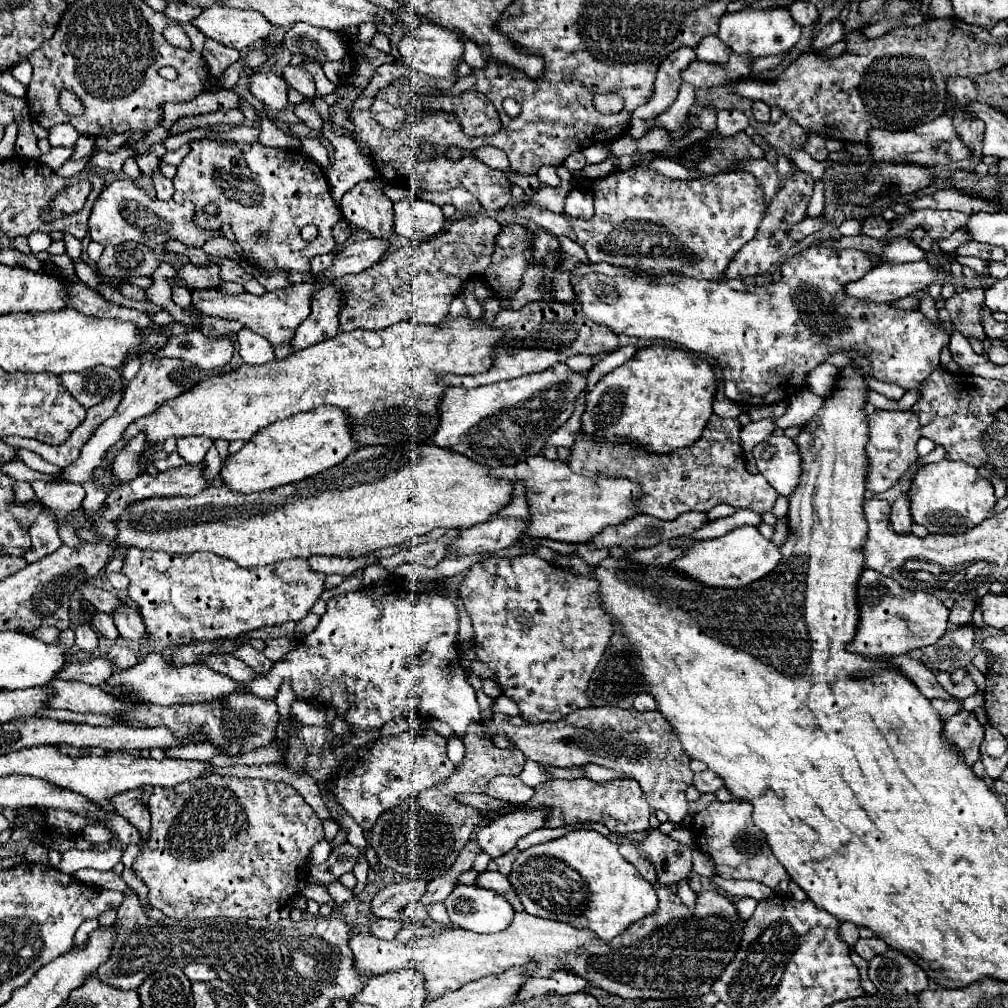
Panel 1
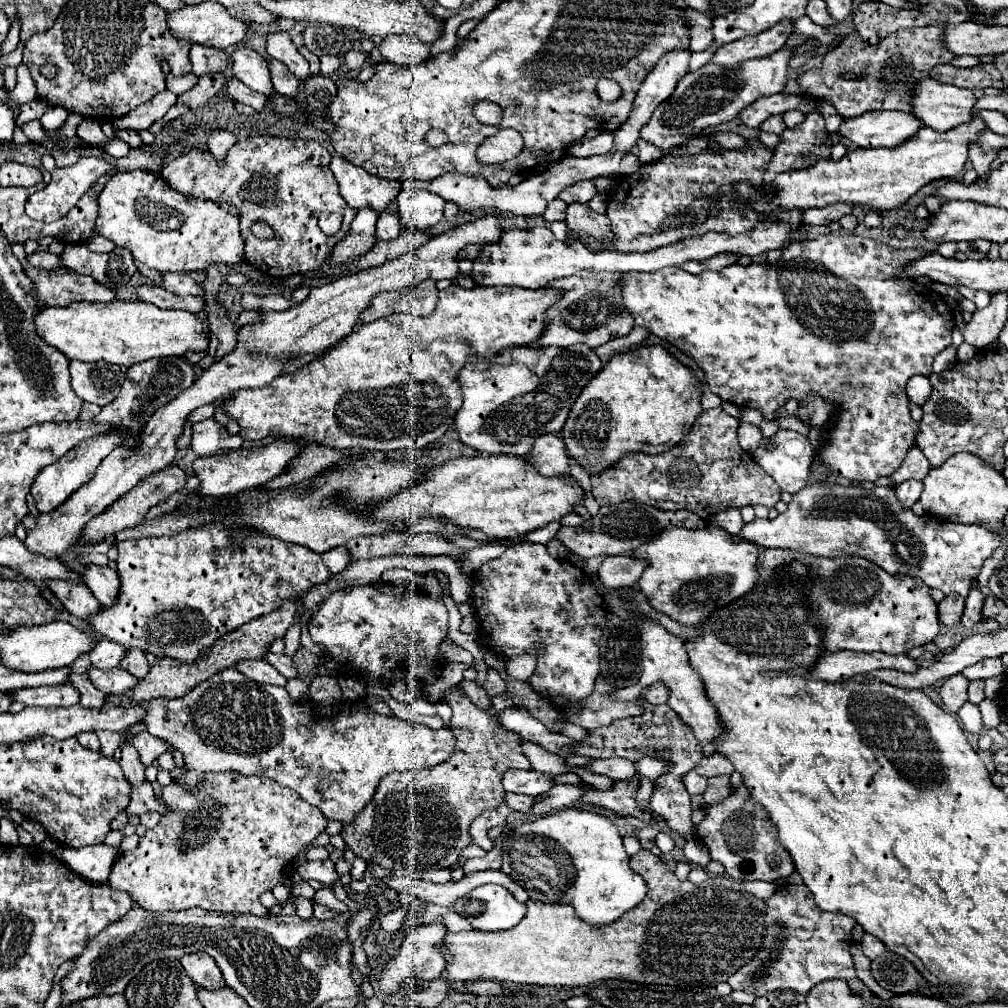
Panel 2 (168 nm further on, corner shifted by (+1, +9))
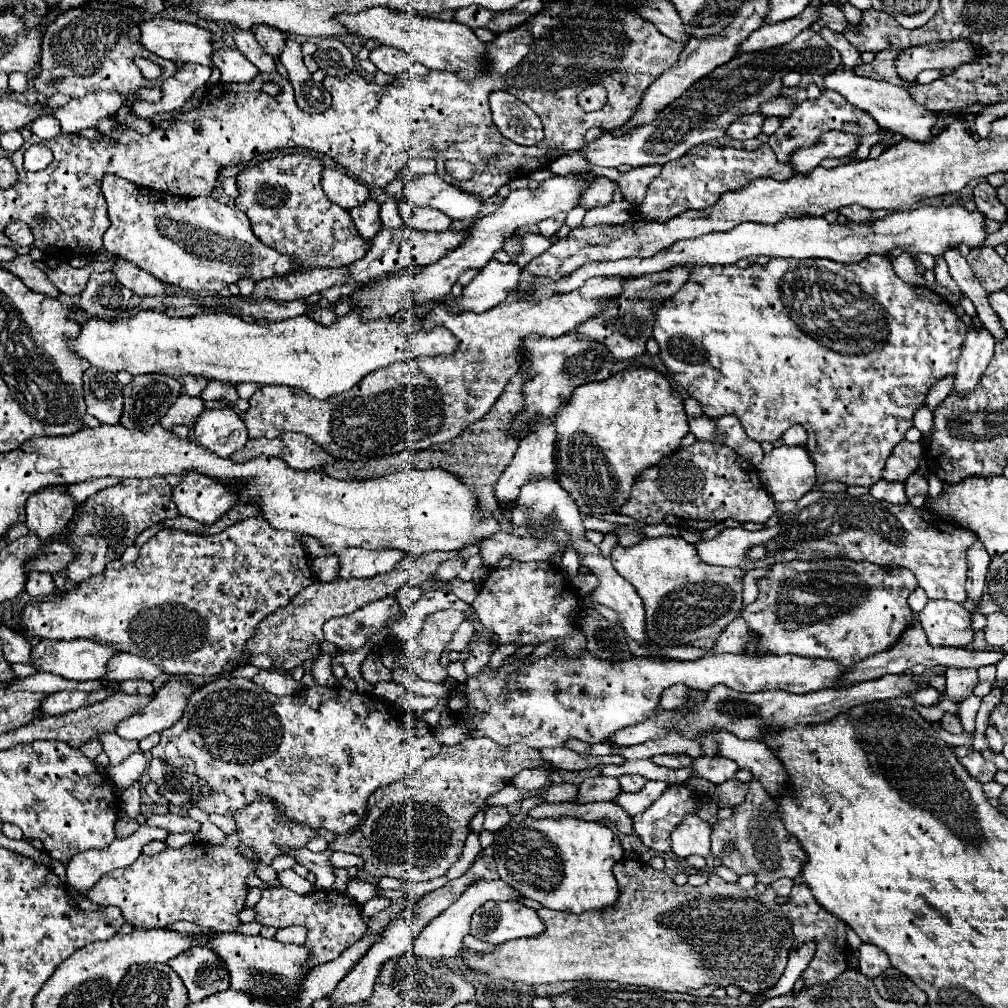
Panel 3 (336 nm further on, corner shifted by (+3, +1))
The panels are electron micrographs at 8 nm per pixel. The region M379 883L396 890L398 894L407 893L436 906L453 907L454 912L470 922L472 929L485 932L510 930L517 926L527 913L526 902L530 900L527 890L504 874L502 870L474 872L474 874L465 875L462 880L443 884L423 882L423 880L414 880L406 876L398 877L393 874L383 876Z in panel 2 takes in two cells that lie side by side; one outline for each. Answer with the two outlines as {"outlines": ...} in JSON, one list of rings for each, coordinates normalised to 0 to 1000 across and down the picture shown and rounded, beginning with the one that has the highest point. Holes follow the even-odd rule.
{"outlines":[[[[498,863],[470,865],[470,867],[461,868],[458,873],[445,874],[439,877],[420,875],[420,873],[411,873],[411,871],[403,869],[395,870],[390,867],[380,869],[376,876],[393,883],[395,887],[408,887],[412,891],[417,891],[427,897],[438,900],[449,900],[451,894],[455,893],[455,891],[480,877],[499,879],[517,896],[522,896],[526,893],[523,883],[518,881],[513,875],[510,875],[503,867],[500,867]]],[[[480,877],[455,891],[450,905],[466,915],[468,922],[481,925],[506,923],[523,906],[522,896],[511,892],[499,879]]]]}

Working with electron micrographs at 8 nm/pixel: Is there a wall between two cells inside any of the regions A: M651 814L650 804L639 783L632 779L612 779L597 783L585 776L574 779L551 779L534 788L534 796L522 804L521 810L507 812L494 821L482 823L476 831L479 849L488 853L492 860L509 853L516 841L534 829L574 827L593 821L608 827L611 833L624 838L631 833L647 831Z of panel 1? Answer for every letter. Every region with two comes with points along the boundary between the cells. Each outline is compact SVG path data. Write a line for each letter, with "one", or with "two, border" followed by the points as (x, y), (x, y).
A: two, border (522, 809), (542, 808), (546, 812), (544, 814), (543, 826)

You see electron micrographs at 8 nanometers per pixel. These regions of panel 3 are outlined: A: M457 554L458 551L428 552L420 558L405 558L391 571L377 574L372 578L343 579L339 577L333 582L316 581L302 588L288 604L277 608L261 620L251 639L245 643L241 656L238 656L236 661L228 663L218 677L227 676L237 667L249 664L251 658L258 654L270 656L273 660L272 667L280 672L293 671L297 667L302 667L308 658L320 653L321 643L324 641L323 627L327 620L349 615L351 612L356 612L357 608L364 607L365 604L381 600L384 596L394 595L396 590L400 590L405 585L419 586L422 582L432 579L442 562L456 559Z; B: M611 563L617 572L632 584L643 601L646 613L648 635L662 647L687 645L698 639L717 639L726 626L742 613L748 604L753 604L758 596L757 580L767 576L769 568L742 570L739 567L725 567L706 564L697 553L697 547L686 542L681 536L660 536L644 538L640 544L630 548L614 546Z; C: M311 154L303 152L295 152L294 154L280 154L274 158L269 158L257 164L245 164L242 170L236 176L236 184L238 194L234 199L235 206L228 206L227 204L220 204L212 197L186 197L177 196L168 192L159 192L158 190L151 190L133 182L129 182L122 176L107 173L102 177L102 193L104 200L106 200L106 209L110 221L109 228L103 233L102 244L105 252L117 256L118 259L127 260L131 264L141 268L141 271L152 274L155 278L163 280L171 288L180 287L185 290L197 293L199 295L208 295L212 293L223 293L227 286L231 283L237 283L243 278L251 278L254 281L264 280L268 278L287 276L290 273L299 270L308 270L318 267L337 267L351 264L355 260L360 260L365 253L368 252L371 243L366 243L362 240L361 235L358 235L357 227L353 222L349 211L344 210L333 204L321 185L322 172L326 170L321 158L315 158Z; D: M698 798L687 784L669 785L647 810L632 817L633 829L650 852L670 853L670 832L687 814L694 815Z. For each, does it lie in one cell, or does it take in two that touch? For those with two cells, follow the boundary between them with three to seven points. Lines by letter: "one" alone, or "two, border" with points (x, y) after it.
A: one
B: two, border (745, 572), (742, 577), (742, 599), (740, 604), (743, 608)
C: two, border (234, 206), (246, 216), (252, 233), (262, 243), (287, 255), (295, 264), (297, 270)
D: one

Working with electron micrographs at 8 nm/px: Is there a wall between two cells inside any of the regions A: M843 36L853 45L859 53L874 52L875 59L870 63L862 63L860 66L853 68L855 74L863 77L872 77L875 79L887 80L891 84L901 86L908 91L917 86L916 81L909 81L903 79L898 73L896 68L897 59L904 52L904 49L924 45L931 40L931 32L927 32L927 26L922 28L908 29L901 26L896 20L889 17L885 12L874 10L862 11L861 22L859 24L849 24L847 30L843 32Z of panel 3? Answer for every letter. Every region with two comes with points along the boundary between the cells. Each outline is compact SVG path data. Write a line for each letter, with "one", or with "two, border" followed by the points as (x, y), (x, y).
A: two, border (903, 49), (901, 47), (887, 47), (875, 53)

